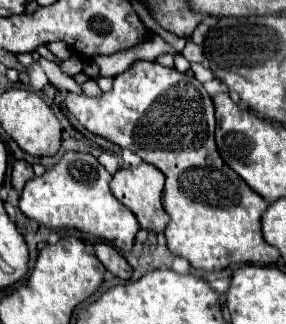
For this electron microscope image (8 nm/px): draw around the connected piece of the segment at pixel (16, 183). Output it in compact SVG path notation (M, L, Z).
M25 160L15 162L13 174L11 174L11 184L13 184L13 188L15 188L17 192L21 192L23 186L25 186L25 182L31 180L31 178L33 178L33 166L31 166L29 162L25 162Z

